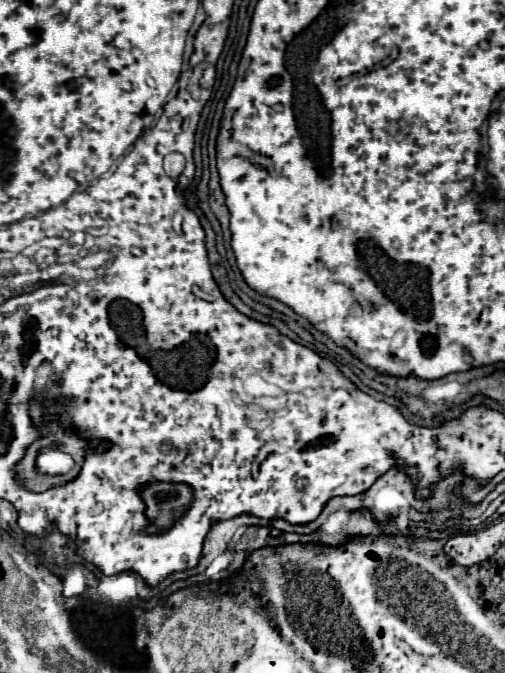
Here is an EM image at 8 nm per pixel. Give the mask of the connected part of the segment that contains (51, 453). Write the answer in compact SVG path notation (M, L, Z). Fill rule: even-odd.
M45 449L37 459L39 473L51 473L51 475L67 473L71 467L73 467L73 459L57 449Z

